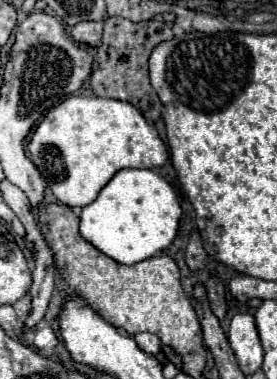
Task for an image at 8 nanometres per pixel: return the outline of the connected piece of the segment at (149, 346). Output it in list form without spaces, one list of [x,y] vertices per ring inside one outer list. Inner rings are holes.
[[[136,333],[134,339],[136,339],[138,347],[142,351],[146,351],[146,353],[154,355],[156,351],[160,351],[160,339],[156,335],[152,335],[152,333]]]

